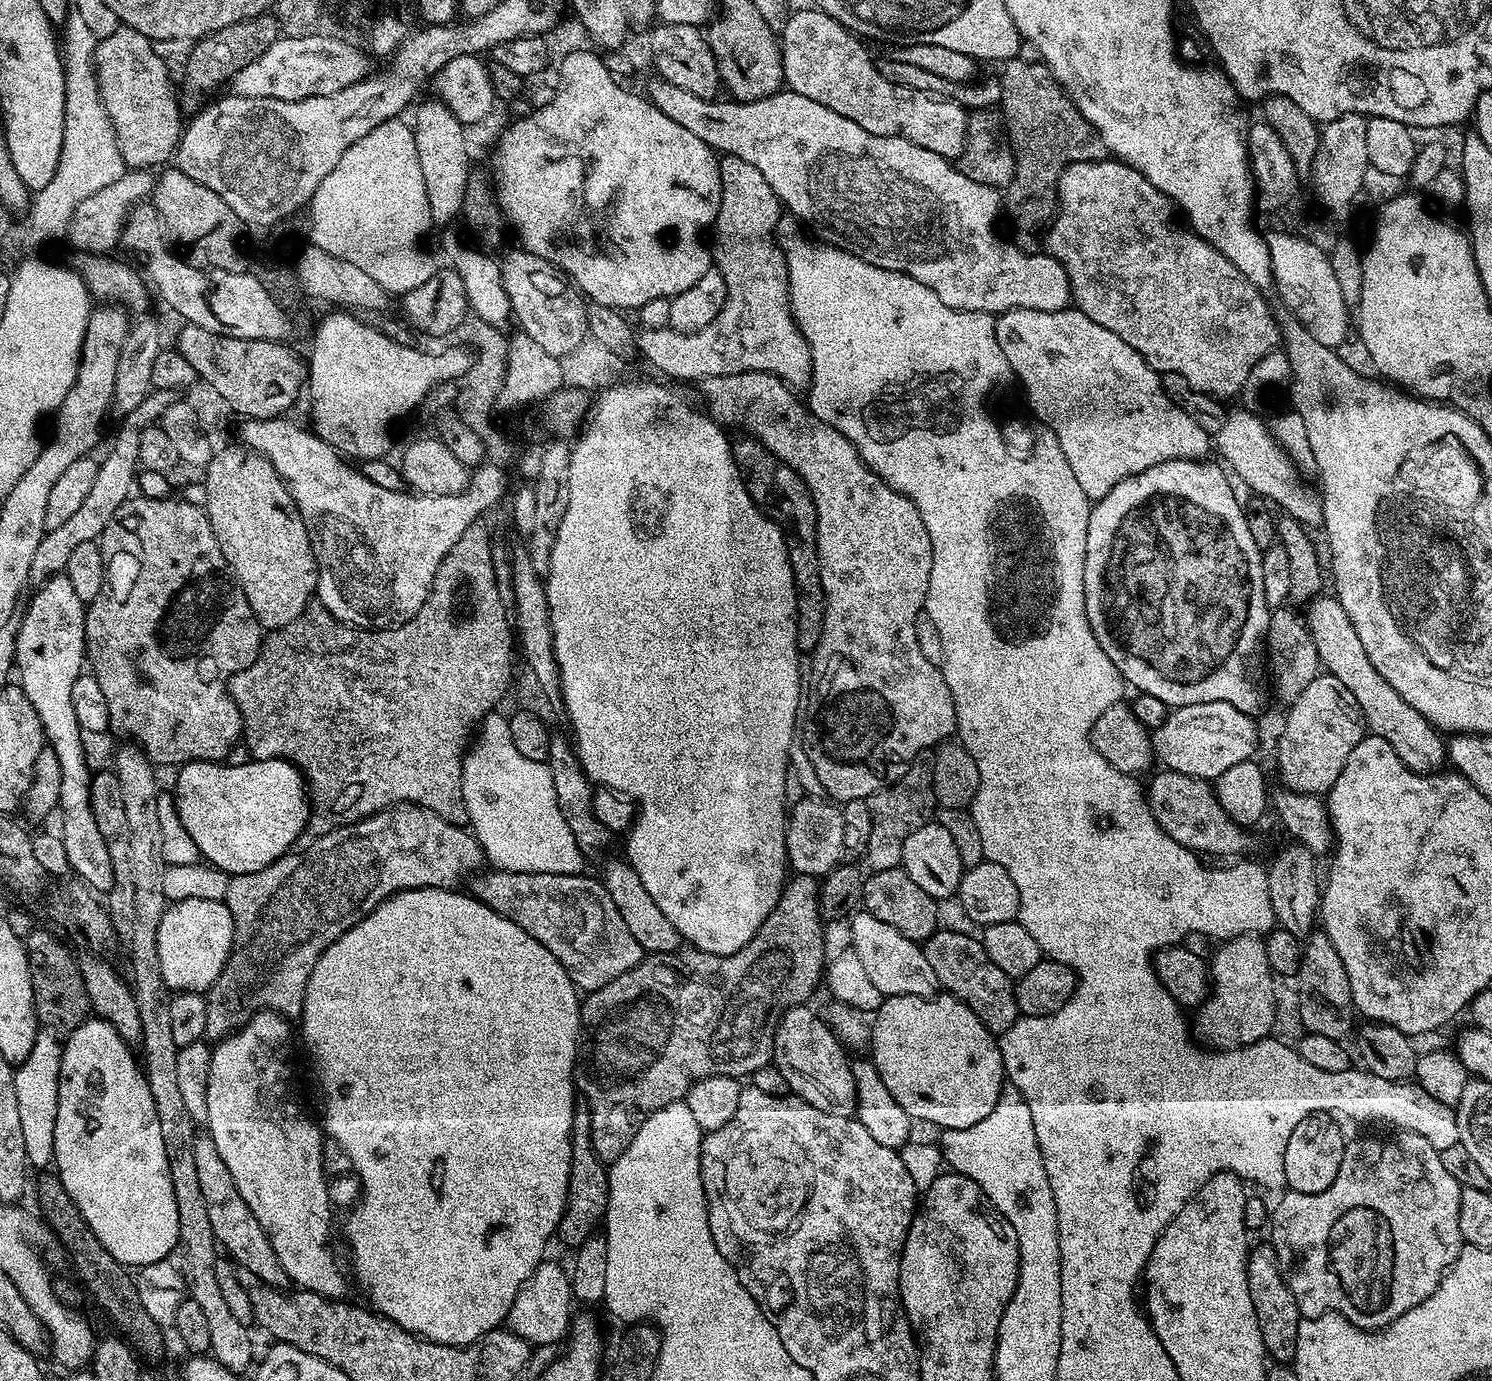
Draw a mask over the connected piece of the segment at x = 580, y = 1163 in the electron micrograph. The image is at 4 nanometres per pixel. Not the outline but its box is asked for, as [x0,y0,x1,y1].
[558,1110,608,1250]

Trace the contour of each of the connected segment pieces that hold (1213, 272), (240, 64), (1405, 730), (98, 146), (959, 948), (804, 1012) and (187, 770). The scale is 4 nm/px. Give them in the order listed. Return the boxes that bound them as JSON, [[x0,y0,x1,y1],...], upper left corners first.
[[1042,158,1281,398],[184,15,281,110],[1306,595,1446,774],[27,6,126,240],[923,929,1019,1035],[773,1005,856,1117],[174,759,310,877]]

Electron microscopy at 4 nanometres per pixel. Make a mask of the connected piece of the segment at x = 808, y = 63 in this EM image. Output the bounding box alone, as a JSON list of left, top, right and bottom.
[779,6,969,161]

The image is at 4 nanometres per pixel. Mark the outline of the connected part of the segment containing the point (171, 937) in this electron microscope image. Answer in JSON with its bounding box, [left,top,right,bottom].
[157,898,234,993]

